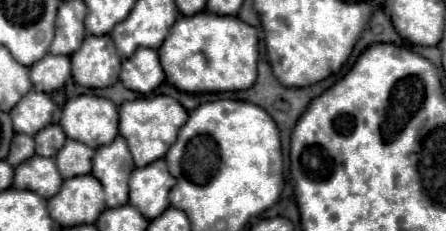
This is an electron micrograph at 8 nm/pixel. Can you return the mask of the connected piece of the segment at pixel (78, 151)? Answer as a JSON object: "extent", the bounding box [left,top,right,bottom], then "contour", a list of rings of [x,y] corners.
{"extent":[55,139,95,179],"contour":[[[67,139],[65,145],[63,145],[63,149],[55,157],[57,167],[59,167],[59,173],[63,175],[63,179],[91,173],[93,153],[95,151],[91,147],[79,143],[75,139]]]}

